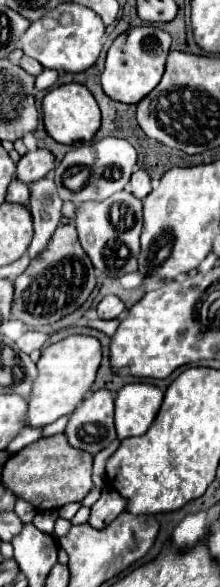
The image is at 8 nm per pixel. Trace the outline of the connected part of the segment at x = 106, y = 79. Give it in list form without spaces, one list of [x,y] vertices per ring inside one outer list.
[[[141,25],[127,31],[125,41],[121,35],[113,41],[107,51],[105,71],[101,75],[103,91],[121,103],[139,103],[145,95],[149,95],[161,81],[165,71],[165,59],[171,49],[171,35],[159,25]]]

